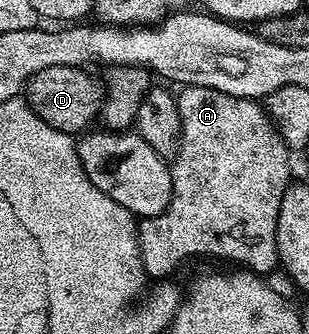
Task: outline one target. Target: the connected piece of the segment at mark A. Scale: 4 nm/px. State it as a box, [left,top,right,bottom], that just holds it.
[137,86,291,278]

